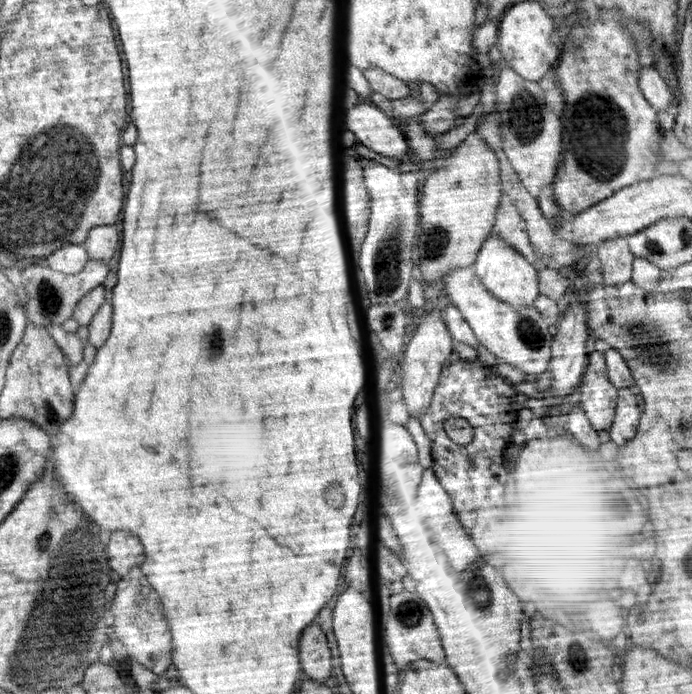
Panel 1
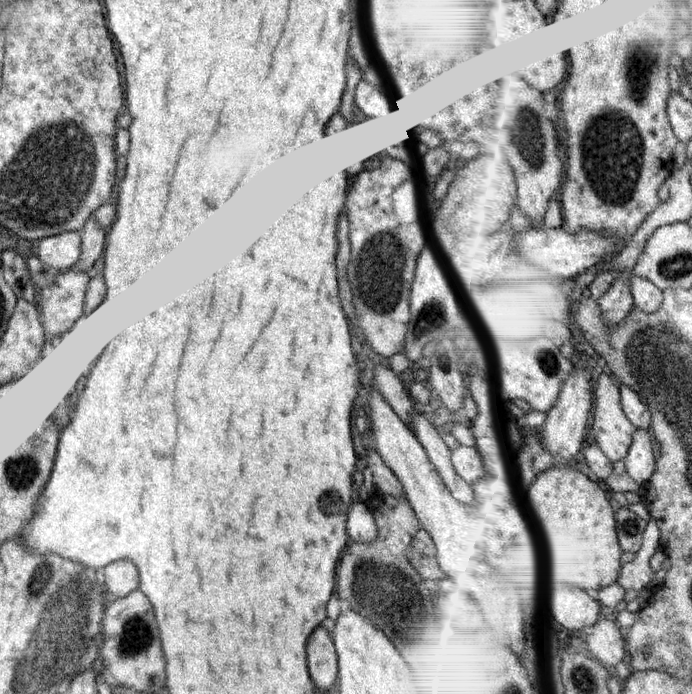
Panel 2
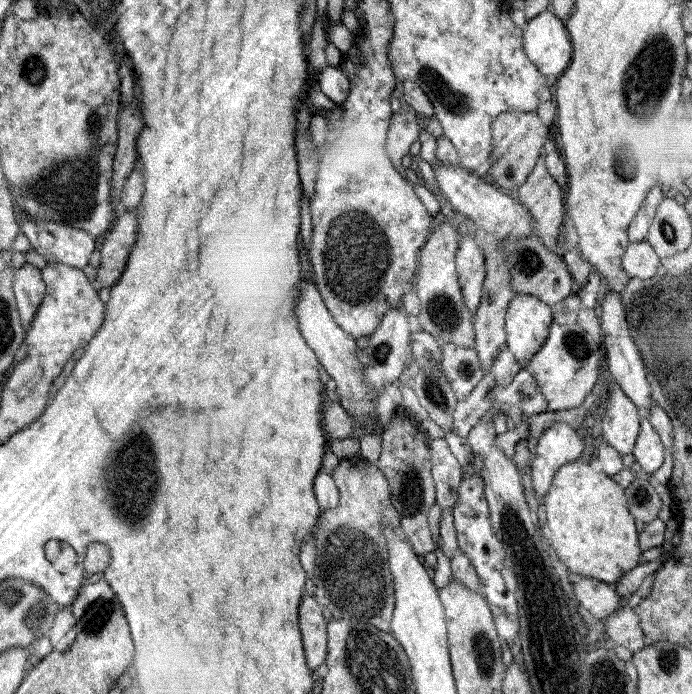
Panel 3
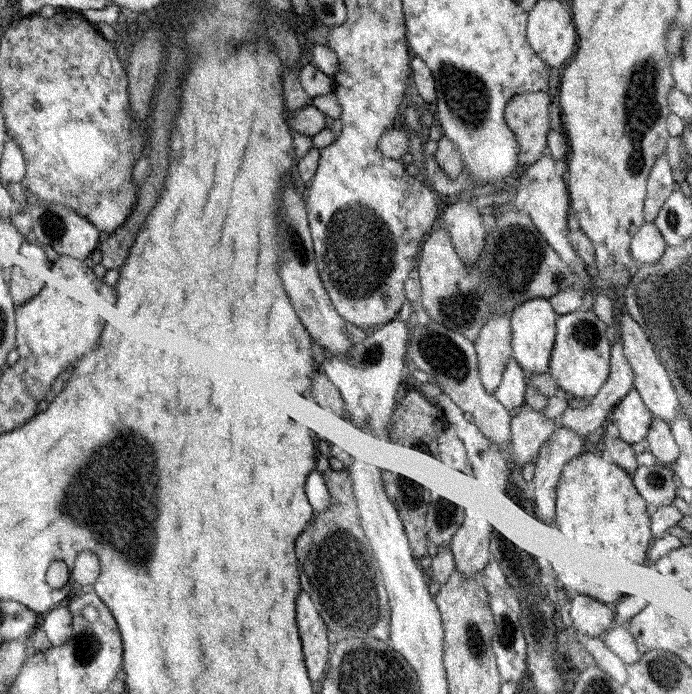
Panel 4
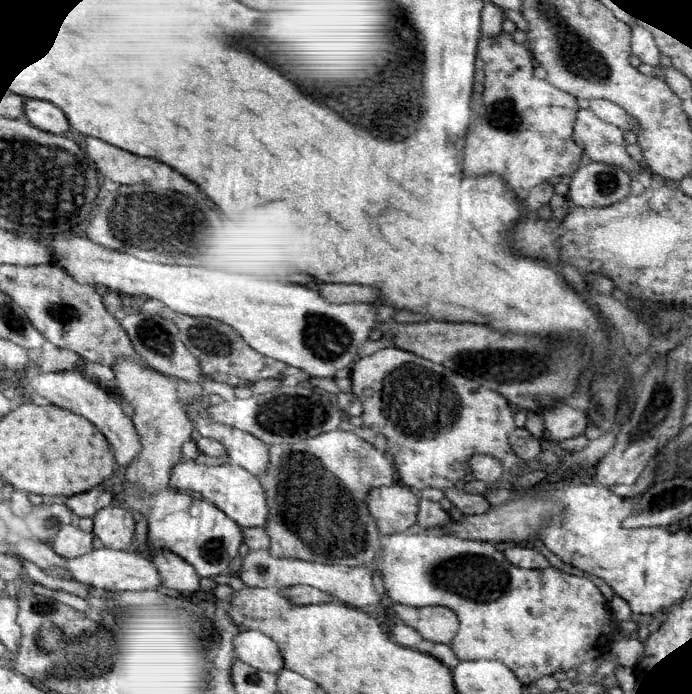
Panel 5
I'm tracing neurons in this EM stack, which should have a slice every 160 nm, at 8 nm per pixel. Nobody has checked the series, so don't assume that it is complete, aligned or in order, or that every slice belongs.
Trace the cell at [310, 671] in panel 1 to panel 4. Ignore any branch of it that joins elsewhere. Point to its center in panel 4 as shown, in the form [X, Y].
[313, 634]

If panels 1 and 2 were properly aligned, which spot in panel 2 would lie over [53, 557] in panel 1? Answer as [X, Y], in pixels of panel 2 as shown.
[57, 576]

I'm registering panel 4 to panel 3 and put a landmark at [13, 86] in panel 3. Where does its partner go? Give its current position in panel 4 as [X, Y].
[18, 76]

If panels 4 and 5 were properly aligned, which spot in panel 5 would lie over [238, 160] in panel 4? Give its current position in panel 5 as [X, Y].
[556, 355]

